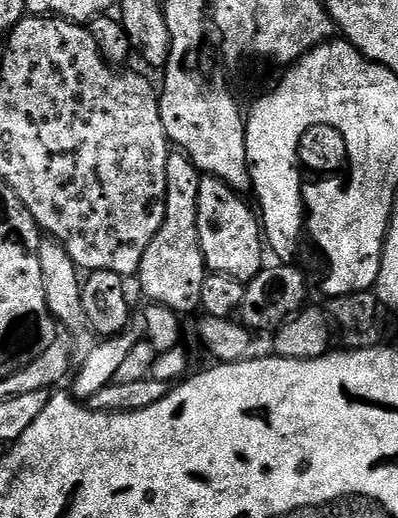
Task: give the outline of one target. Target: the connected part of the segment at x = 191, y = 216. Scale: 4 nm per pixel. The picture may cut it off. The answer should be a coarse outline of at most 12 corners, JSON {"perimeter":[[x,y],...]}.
{"perimeter":[[171,151],[165,219],[137,282],[150,304],[196,312],[209,272],[199,168]]}

